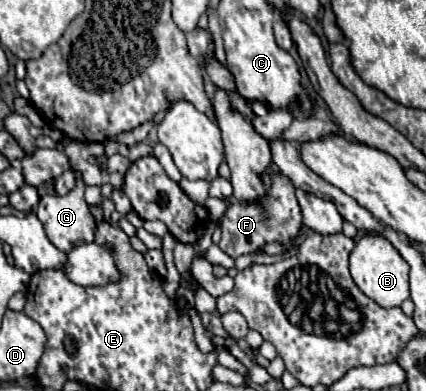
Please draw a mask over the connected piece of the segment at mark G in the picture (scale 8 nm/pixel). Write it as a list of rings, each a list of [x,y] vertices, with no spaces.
[[[76,171],[76,187],[68,195],[42,195],[40,205],[38,205],[38,219],[42,221],[48,239],[52,241],[54,247],[60,251],[68,253],[80,243],[92,243],[94,241],[94,231],[96,231],[96,221],[88,211],[88,203],[84,201],[84,189],[86,183],[82,181],[82,175]]]

